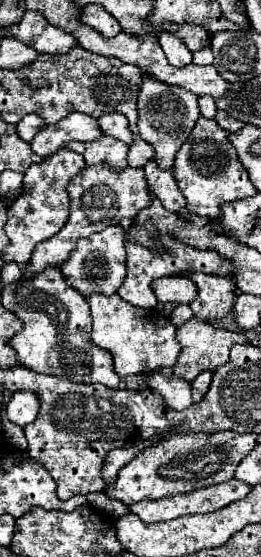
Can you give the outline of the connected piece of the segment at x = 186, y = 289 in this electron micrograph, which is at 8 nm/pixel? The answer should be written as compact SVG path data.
M165 276L153 282L153 292L159 302L191 304L195 300L195 282L187 276Z

